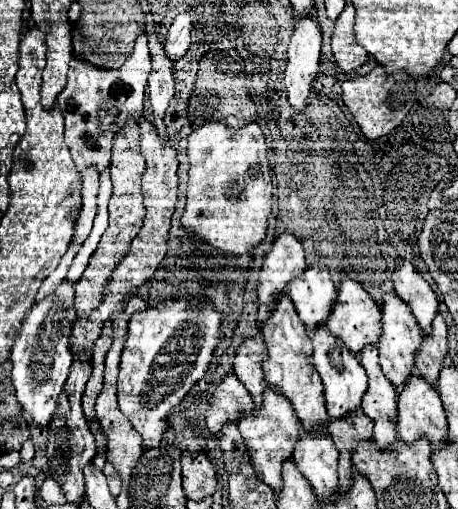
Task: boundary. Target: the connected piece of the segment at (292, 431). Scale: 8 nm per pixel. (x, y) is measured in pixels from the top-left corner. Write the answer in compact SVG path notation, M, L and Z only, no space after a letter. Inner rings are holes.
M267 387L261 409L255 409L251 415L243 415L237 423L237 427L245 439L245 447L251 457L257 477L265 485L269 485L273 489L273 493L281 491L281 467L283 467L285 459L293 457L295 443L297 443L299 435L303 433L291 403L287 399L281 399L279 393L275 393L271 387Z

